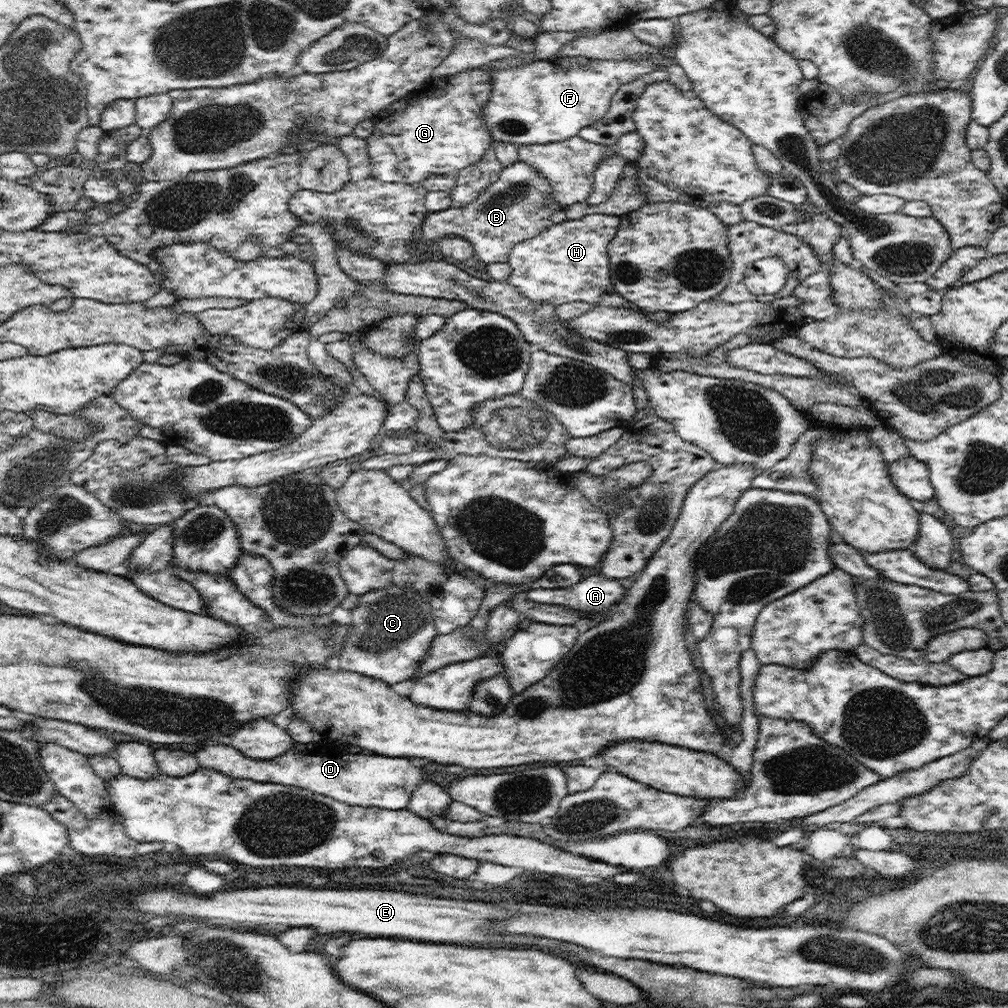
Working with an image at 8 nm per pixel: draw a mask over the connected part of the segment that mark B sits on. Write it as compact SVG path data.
M519 160L510 166L505 166L500 176L486 190L482 190L476 200L469 202L466 206L460 208L451 206L438 212L429 211L420 230L423 237L418 239L418 245L421 242L426 245L432 244L438 242L442 237L458 235L472 243L474 254L478 256L479 260L485 263L506 263L515 244L538 236L549 226L560 224L566 218L566 209L553 201L551 194L553 192L549 180L535 171L531 164Z

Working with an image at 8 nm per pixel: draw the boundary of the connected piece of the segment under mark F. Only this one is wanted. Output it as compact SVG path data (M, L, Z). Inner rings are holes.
M662 54L638 62L564 56L494 70L490 76L491 93L482 116L494 143L508 142L520 146L569 140L582 128L605 118L614 93L623 84L650 74L656 65L668 68L675 63L674 57L668 60L662 58Z

